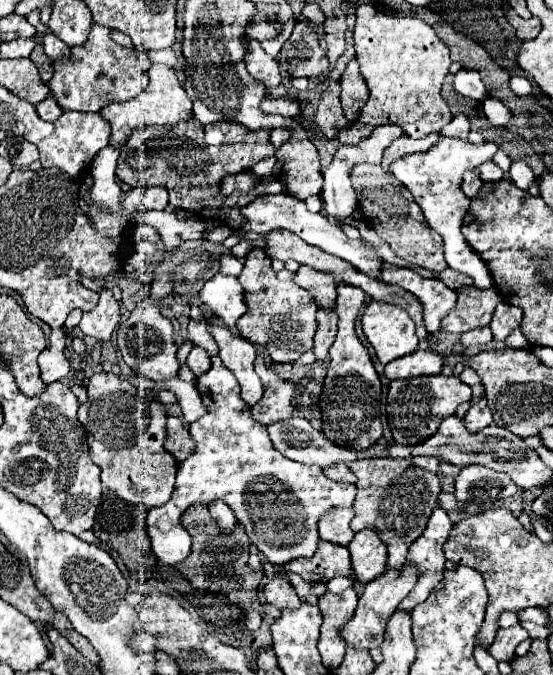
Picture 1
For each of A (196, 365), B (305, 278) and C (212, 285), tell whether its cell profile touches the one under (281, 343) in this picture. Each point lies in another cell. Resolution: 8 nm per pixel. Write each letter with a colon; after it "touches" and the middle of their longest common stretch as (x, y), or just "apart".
A: apart
B: touches (308, 292)
C: touches (245, 305)

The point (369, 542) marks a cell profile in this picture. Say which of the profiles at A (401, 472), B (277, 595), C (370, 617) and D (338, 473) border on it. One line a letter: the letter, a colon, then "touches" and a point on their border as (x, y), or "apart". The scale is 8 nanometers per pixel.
A: touches (380, 538)
B: apart
C: touches (377, 576)
D: apart

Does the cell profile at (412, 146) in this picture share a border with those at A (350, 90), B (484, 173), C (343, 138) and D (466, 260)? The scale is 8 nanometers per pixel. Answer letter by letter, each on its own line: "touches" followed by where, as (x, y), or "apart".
A: apart
B: apart
C: touches (421, 138)
D: touches (413, 152)

